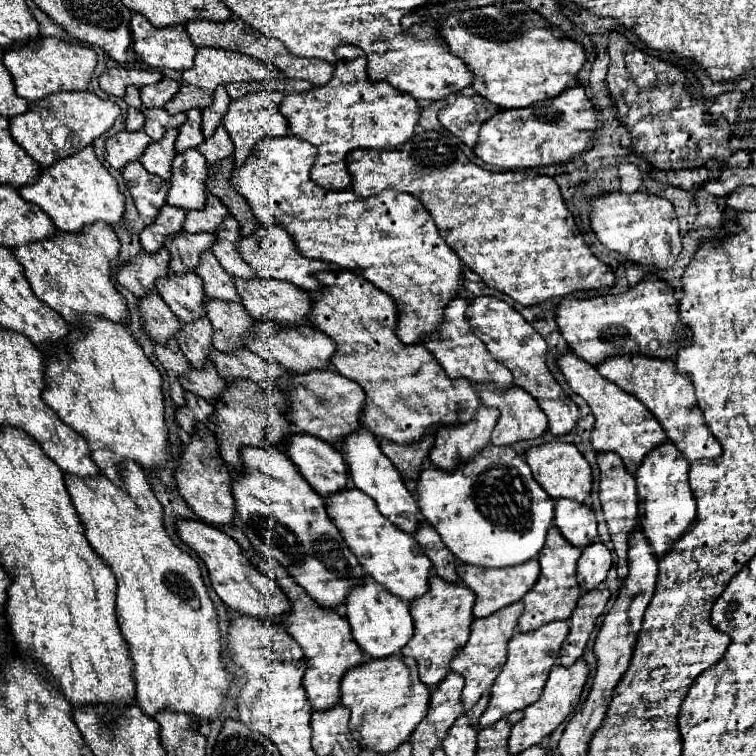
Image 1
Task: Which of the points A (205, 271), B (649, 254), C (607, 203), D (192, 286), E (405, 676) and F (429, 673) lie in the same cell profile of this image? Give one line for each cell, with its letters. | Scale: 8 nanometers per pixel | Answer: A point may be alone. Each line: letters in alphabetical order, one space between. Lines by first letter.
A
B C
D
E
F

